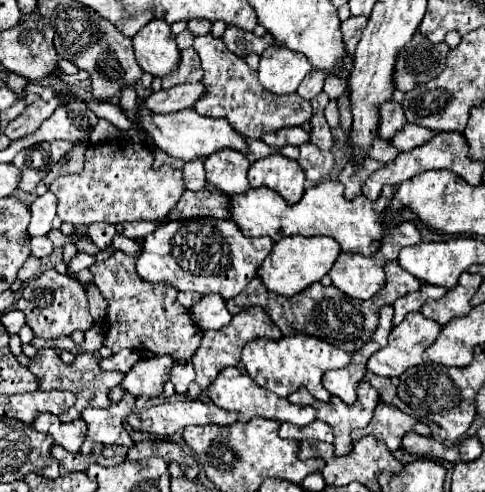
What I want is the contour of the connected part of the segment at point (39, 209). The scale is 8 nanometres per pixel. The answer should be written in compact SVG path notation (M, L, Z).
M51 190L35 198L31 204L31 224L29 236L47 236L53 230L53 218L57 212L57 200Z

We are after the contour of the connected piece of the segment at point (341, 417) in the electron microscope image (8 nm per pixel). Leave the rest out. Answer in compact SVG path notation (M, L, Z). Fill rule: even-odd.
M361 382L357 386L357 402L351 406L339 400L337 396L331 396L331 402L327 404L317 400L311 402L311 406L317 410L317 420L327 422L333 428L333 434L335 434L333 446L337 456L351 452L353 440L349 436L351 434L349 430L365 428L377 404L379 404L379 392L367 382Z

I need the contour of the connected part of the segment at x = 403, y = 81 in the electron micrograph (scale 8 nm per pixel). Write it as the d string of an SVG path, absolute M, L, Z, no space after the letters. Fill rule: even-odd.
M417 32L397 56L397 64L395 64L397 90L409 92L415 86L421 86L431 78L439 76L439 72L443 72L445 68L449 50L451 48L445 42L431 44L431 40L423 38Z

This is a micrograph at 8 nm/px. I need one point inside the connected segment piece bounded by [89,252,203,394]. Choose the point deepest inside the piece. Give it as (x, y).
(141, 316)

